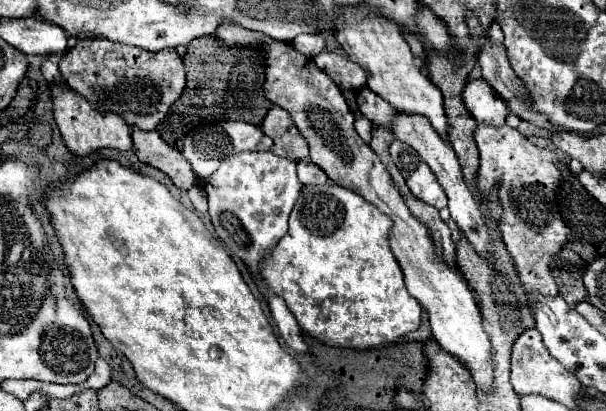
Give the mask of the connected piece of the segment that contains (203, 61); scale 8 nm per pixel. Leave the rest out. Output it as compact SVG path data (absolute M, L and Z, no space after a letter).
M204 35L194 39L186 47L184 67L186 67L186 89L182 97L168 111L166 121L158 127L164 141L180 149L180 137L188 133L202 119L240 119L260 125L272 103L264 95L264 53L258 45L248 47L224 47L214 35Z

